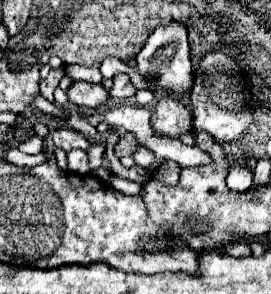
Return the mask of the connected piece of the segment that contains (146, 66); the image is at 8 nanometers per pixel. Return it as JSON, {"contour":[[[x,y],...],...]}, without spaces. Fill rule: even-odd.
{"contour":[[[172,21],[166,27],[156,27],[156,31],[148,37],[148,43],[142,47],[142,51],[136,55],[138,69],[142,75],[146,75],[150,81],[156,81],[158,87],[172,91],[174,95],[182,97],[188,93],[192,83],[192,63],[190,63],[190,43],[188,43],[188,31],[186,25],[180,21]]]}

